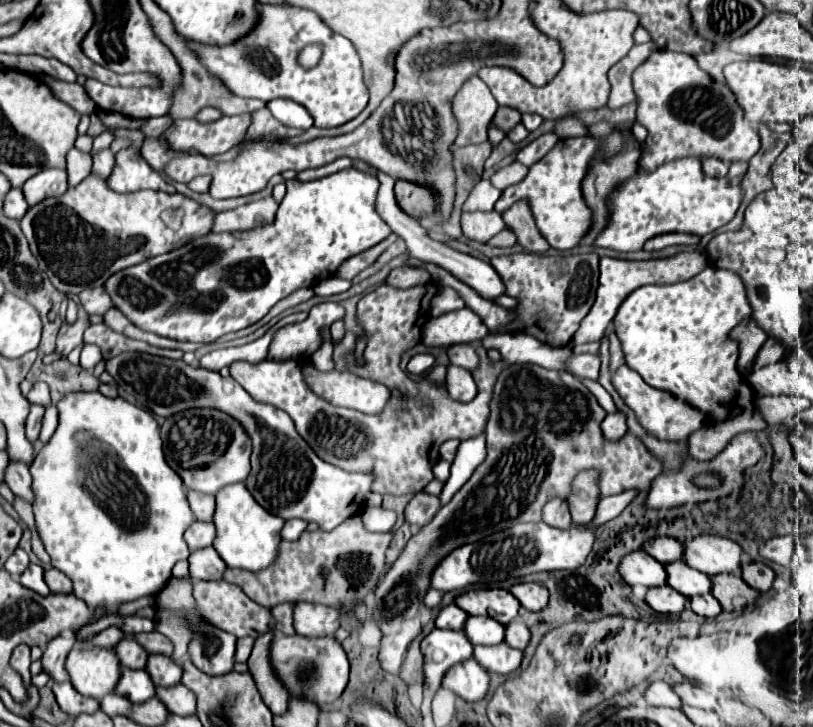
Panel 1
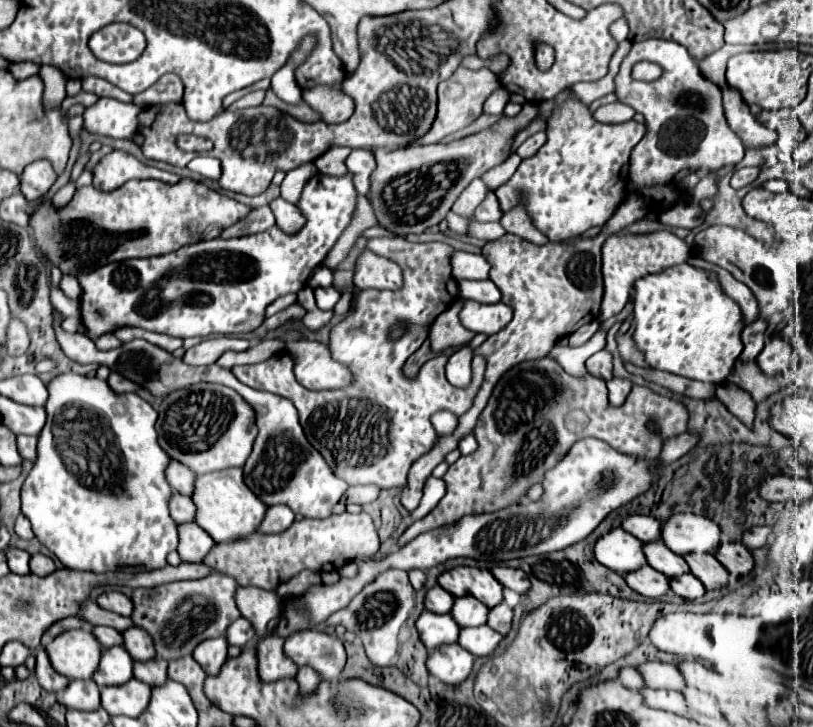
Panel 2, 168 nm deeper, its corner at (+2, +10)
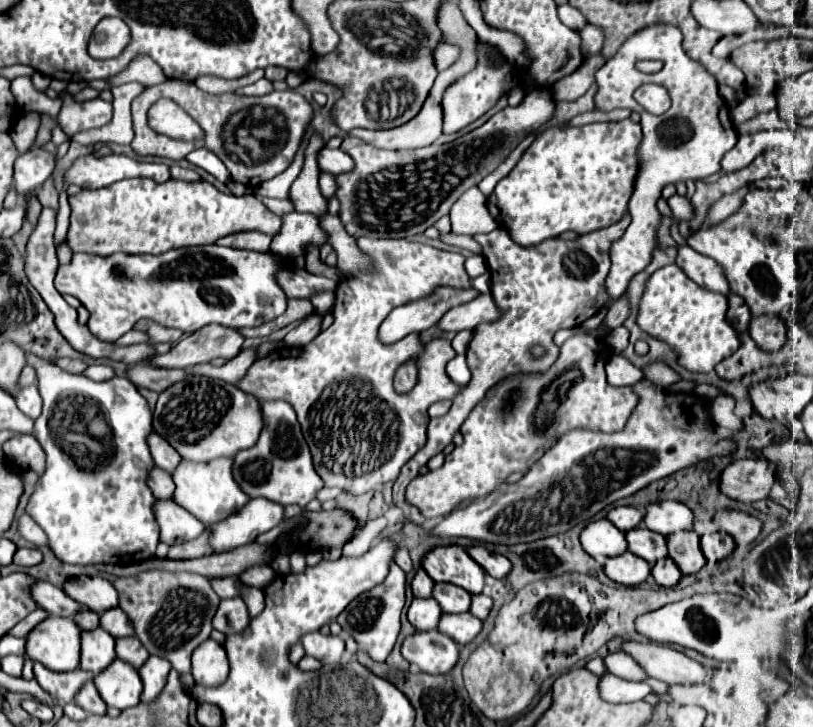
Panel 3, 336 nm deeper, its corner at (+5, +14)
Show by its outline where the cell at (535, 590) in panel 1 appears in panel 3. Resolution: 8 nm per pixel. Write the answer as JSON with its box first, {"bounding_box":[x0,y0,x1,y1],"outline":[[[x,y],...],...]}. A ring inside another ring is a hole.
{"bounding_box":[467,545,511,579],"outline":[[[483,545],[469,547],[467,553],[485,569],[485,573],[489,573],[489,575],[495,577],[495,579],[503,579],[503,577],[509,573],[509,569],[511,569],[511,563],[509,563],[503,555],[491,553],[491,551],[487,551]]]}

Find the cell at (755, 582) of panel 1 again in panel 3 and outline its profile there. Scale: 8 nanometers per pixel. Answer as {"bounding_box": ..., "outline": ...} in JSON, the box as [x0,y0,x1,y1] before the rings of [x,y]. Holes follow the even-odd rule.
{"bounding_box":[701,533,735,561],"outline":[[[709,533],[701,537],[701,551],[707,561],[721,561],[735,549],[733,539],[727,533]]]}

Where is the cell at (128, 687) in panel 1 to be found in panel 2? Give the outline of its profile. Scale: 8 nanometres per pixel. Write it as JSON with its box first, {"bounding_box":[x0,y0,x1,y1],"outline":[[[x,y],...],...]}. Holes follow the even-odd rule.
{"bounding_box":[94,647,134,687],"outline":[[[124,647],[104,649],[98,673],[94,673],[96,685],[98,687],[124,685],[130,679],[134,679],[134,659],[130,657],[130,653],[126,653]]]}

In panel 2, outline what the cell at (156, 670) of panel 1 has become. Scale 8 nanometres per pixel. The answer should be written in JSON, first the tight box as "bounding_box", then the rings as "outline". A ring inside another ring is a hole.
{"bounding_box":[122,627,156,661],"outline":[[[130,627],[130,631],[126,631],[122,635],[124,635],[124,649],[134,657],[134,661],[152,661],[152,659],[156,659],[154,641],[144,629]]]}

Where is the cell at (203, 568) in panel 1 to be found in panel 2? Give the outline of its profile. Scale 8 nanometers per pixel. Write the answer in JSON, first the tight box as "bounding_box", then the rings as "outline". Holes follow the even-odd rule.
{"bounding_box":[178,523,214,563],"outline":[[[196,523],[192,525],[178,525],[178,533],[180,533],[180,545],[178,545],[178,553],[182,557],[182,561],[186,563],[202,563],[204,557],[210,553],[210,549],[214,547],[214,539]]]}

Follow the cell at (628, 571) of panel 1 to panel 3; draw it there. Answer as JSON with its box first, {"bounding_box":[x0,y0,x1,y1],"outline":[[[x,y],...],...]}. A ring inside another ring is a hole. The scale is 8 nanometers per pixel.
{"bounding_box":[581,519,627,557],"outline":[[[597,519],[581,531],[581,545],[591,557],[615,557],[627,551],[625,533],[619,531],[611,521]]]}

